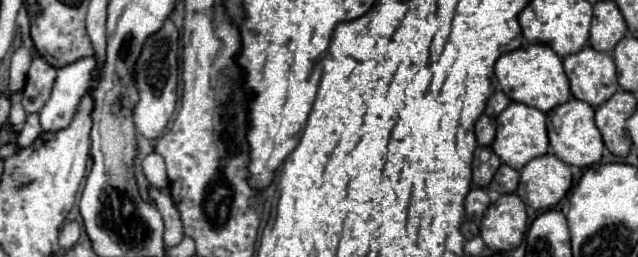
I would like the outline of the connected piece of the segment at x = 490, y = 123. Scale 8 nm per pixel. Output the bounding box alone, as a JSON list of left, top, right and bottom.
[475,113,495,147]

